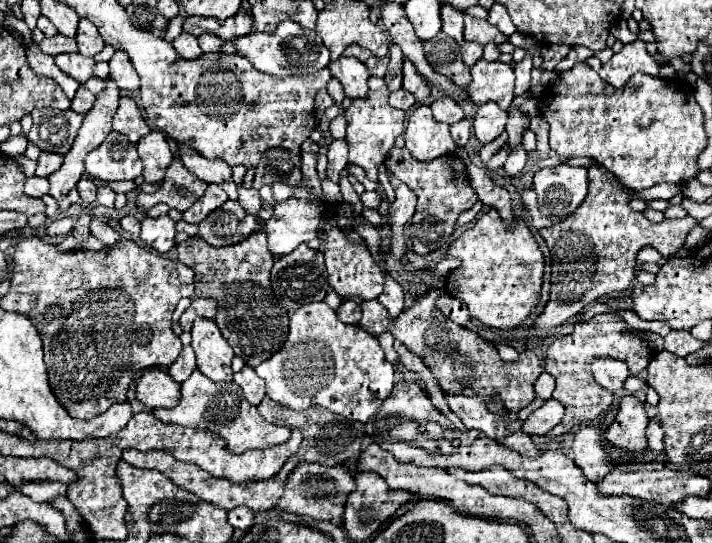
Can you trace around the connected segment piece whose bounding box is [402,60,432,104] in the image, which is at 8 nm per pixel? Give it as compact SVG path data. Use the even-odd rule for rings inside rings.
M404 60L404 86L406 92L414 94L416 100L422 104L432 92L430 92L430 84L428 80L424 80L424 76L420 76L416 72L416 66L410 60Z

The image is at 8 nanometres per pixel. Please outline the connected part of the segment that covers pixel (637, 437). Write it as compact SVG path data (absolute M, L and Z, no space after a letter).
M624 396L616 420L606 430L604 440L628 454L630 462L640 462L646 450L646 426L648 416L644 406L634 396Z

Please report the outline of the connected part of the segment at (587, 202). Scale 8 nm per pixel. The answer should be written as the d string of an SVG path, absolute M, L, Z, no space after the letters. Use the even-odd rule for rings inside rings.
M592 164L588 168L588 194L584 198L584 204L568 218L564 218L560 224L552 224L550 228L540 230L540 236L550 248L552 254L552 288L550 288L550 302L546 304L544 314L538 318L534 330L544 332L550 330L552 326L564 324L568 318L580 314L588 304L592 304L596 298L612 292L622 292L632 288L634 280L634 266L636 266L636 254L644 248L650 246L658 250L664 258L676 254L684 246L684 238L690 232L690 228L696 224L692 216L680 218L680 220L664 220L662 224L652 224L642 212L634 212L630 208L632 196L626 192L626 188L606 170L602 170L598 164Z

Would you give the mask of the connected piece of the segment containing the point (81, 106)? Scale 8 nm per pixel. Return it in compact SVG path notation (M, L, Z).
M80 86L74 100L72 100L72 110L78 114L86 114L94 106L94 102L96 102L96 96L88 88Z

